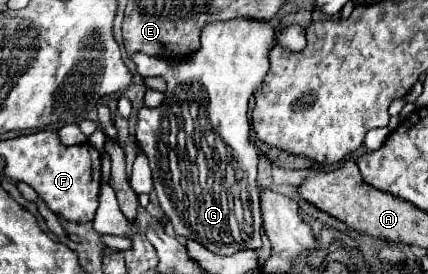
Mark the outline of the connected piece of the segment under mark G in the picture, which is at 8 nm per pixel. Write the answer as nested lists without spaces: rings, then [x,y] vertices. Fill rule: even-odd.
[[[235,18],[235,20],[229,20],[229,22],[211,22],[209,26],[205,26],[205,30],[201,30],[201,48],[197,50],[197,54],[189,56],[179,68],[171,68],[171,66],[167,66],[167,62],[163,58],[153,58],[153,56],[147,56],[147,54],[133,54],[133,58],[129,58],[135,64],[137,74],[141,74],[141,76],[163,76],[167,80],[167,90],[165,90],[163,104],[157,106],[157,108],[145,108],[143,106],[139,110],[137,134],[135,134],[135,140],[141,144],[143,152],[149,156],[157,200],[161,202],[161,206],[163,206],[163,210],[165,210],[167,218],[171,220],[177,234],[187,236],[187,238],[199,242],[201,246],[205,246],[205,248],[209,248],[217,254],[233,254],[233,252],[245,250],[245,248],[251,248],[251,250],[261,248],[261,206],[259,206],[261,200],[259,200],[259,188],[255,184],[259,154],[249,144],[247,108],[249,108],[249,98],[263,86],[263,80],[269,72],[269,50],[275,44],[275,36],[277,36],[275,22],[253,22],[251,18]]]

